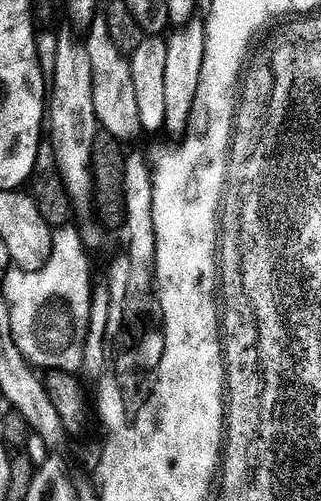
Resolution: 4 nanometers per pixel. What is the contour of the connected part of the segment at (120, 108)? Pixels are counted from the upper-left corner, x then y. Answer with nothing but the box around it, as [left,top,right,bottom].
[86,17,141,141]

